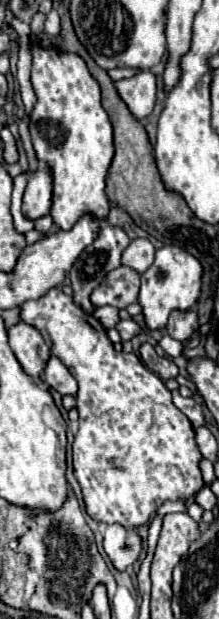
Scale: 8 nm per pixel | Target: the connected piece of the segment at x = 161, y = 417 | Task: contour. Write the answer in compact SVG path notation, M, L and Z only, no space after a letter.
M61 288L49 290L45 298L29 300L21 306L21 320L37 326L37 330L51 344L51 354L57 356L79 384L77 410L79 430L73 440L73 468L83 488L87 514L97 522L121 524L125 528L139 528L151 520L165 500L193 498L203 488L199 470L201 452L195 444L195 432L189 418L173 404L171 392L163 380L147 370L139 356L115 352L105 328L97 318L85 314L71 296Z

